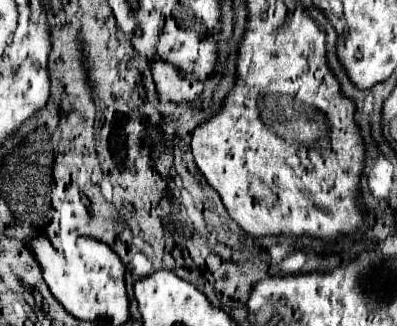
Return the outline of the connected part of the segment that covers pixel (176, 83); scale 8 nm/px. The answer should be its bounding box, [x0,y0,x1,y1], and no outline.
[149,58,203,104]

